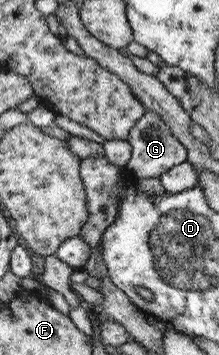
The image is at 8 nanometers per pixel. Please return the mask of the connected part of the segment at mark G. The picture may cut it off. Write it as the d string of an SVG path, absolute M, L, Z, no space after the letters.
M153 114L144 116L130 131L128 142L132 146L132 155L124 167L124 171L133 174L137 181L151 176L161 176L166 170L187 160L187 149L179 139L170 131L162 127L161 122Z

